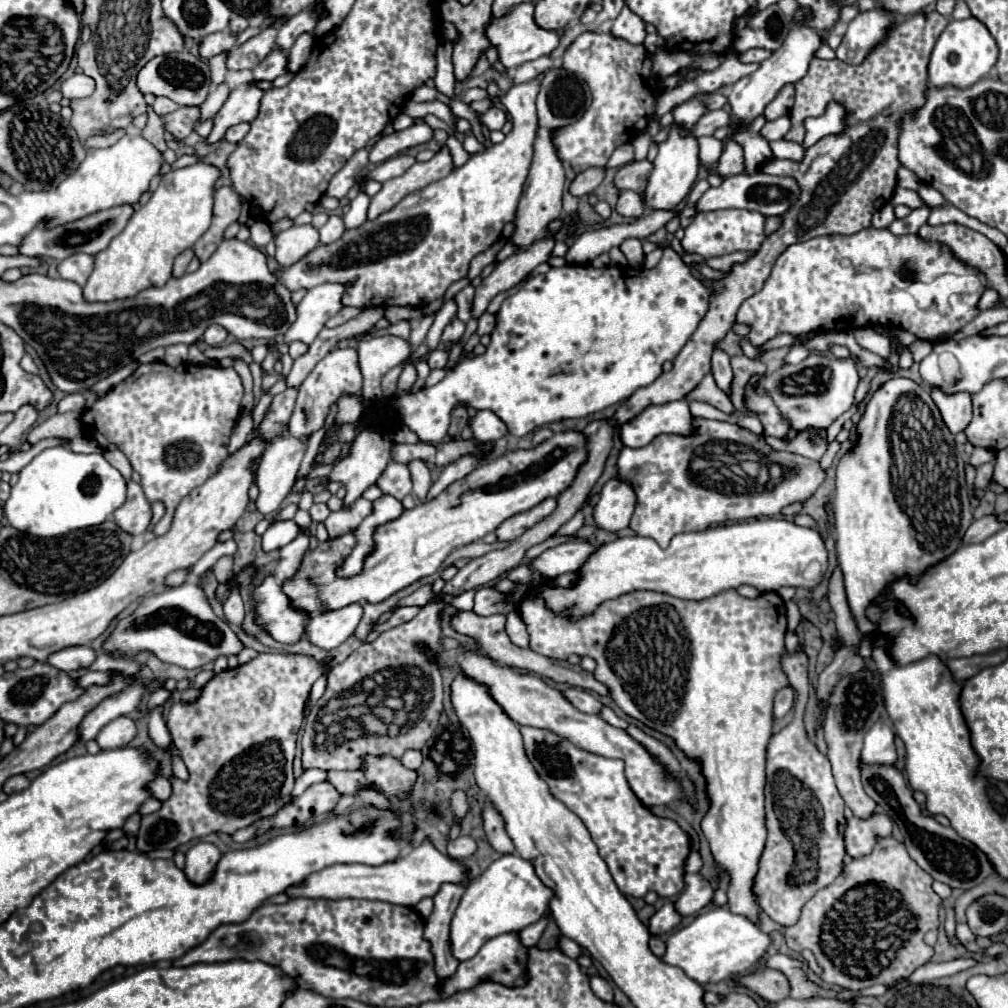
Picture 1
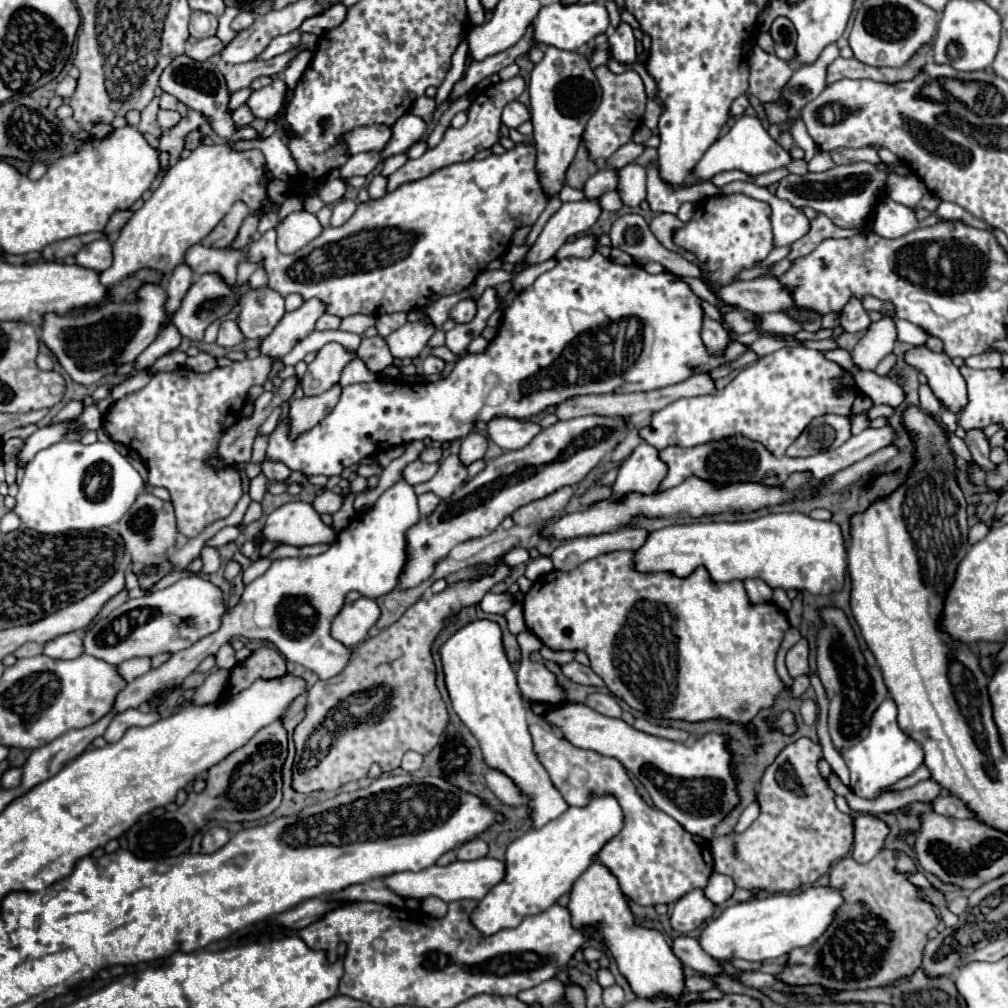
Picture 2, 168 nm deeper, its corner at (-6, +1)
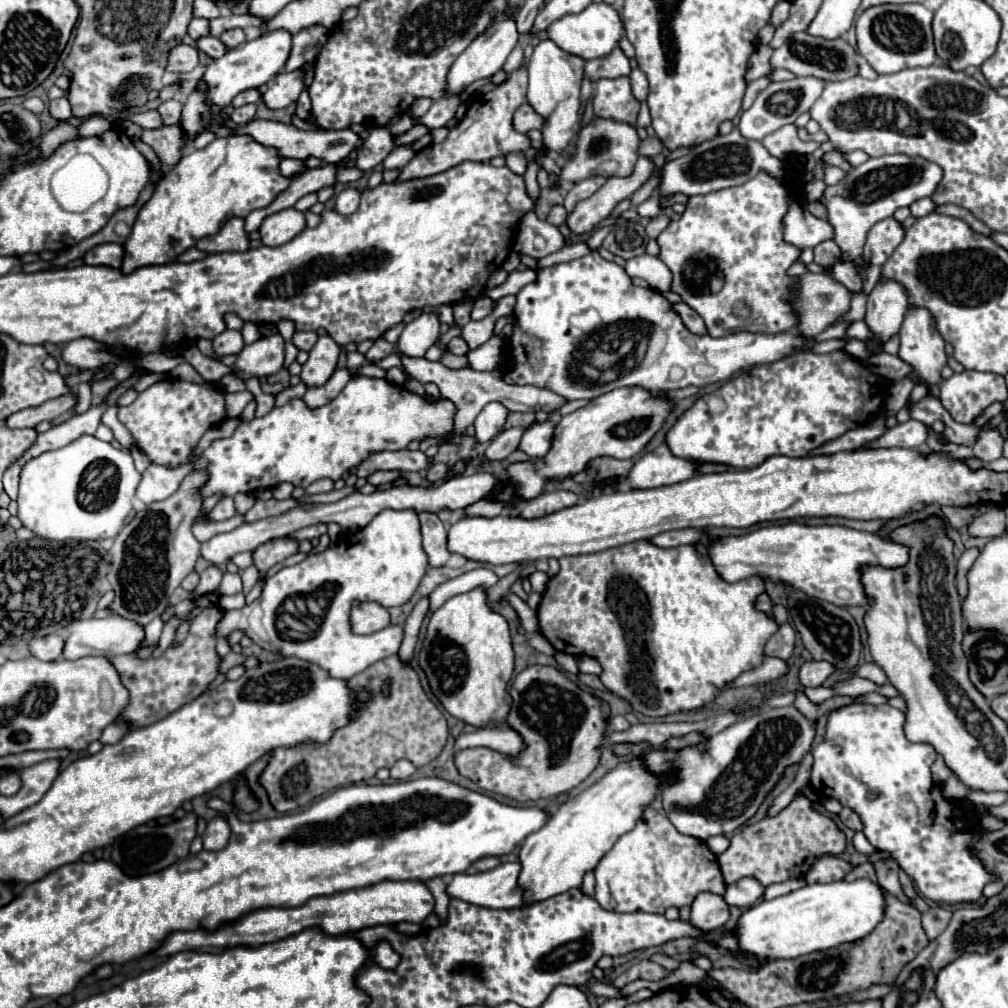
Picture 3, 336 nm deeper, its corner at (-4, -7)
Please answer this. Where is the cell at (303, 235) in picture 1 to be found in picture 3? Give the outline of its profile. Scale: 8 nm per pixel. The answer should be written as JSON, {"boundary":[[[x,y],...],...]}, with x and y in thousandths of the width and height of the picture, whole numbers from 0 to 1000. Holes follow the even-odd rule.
{"boundary":[[[281,207],[269,215],[265,215],[257,227],[259,239],[265,245],[275,245],[287,241],[299,227],[303,227],[303,211],[295,207]]]}

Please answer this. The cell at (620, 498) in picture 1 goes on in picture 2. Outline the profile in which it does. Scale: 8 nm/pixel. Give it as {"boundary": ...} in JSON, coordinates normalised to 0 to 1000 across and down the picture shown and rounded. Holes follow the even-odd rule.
{"boundary":[[[636,439],[628,451],[616,459],[608,481],[608,491],[614,493],[614,489],[626,487],[650,489],[662,467],[662,459],[654,455],[654,445],[644,439]]]}

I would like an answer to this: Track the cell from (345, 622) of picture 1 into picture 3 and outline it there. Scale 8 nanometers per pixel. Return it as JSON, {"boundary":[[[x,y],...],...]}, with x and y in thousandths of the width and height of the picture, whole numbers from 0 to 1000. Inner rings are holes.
{"boundary":[[[356,598],[348,604],[348,624],[354,630],[368,630],[386,620],[386,606],[376,598]]]}

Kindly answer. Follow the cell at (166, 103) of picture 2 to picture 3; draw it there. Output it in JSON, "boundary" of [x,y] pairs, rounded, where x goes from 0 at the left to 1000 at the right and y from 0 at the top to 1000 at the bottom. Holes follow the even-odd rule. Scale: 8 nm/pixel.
{"boundary":[[[176,98],[164,100],[164,102],[158,106],[158,112],[160,112],[160,116],[162,116],[162,122],[164,122],[164,124],[174,124],[174,122],[178,122],[178,118],[180,118],[180,108],[182,108],[182,104],[180,104]]]}

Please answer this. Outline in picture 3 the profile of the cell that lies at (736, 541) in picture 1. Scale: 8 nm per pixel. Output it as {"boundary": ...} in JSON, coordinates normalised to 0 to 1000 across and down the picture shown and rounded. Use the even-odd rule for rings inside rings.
{"boundary":[[[777,519],[749,525],[735,533],[713,533],[699,541],[701,551],[717,576],[729,578],[743,572],[755,572],[767,578],[787,580],[787,584],[801,588],[803,592],[811,592],[822,596],[830,602],[842,600],[860,600],[860,590],[856,588],[856,580],[852,574],[852,561],[876,561],[876,563],[896,563],[900,559],[900,543],[874,535],[868,529],[856,529],[848,525],[840,525],[834,521],[811,521],[803,523],[797,519]]]}

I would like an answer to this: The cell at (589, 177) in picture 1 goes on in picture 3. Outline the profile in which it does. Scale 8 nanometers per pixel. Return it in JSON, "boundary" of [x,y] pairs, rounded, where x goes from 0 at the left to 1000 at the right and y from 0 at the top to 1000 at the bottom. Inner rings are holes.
{"boundary":[[[642,136],[640,140],[636,140],[634,144],[634,154],[636,156],[650,156],[658,150],[658,142],[652,136]]]}

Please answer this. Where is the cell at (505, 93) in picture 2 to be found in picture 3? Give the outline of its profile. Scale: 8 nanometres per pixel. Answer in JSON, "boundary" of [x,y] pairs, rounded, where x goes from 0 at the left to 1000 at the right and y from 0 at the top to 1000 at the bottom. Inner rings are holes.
{"boundary":[[[515,66],[509,72],[505,72],[503,80],[499,80],[493,88],[477,94],[477,98],[473,98],[463,108],[461,116],[447,128],[441,142],[426,144],[424,148],[416,150],[410,156],[410,160],[398,168],[394,180],[408,180],[408,178],[434,174],[459,160],[485,160],[489,156],[503,152],[519,152],[527,144],[527,140],[523,134],[513,132],[507,126],[507,116],[511,108],[521,100],[521,92],[523,92],[523,68]]]}

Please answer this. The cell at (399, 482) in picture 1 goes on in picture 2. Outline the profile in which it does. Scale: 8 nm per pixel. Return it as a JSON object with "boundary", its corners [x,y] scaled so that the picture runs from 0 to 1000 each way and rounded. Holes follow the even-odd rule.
{"boundary":[[[416,455],[414,457],[410,457],[410,459],[406,459],[404,463],[402,463],[402,467],[400,467],[400,473],[402,473],[402,477],[406,479],[406,481],[416,481],[416,479],[422,479],[422,477],[426,477],[432,469],[434,469],[434,465],[436,465],[436,459],[418,459]]]}

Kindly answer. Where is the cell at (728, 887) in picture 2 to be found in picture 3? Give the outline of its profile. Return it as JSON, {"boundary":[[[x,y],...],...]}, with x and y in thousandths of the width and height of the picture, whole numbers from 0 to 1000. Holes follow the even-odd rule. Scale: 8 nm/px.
{"boundary":[[[735,872],[731,876],[721,878],[721,884],[717,888],[721,898],[729,898],[729,900],[745,900],[747,896],[751,896],[757,888],[757,878],[751,876],[749,872]]]}

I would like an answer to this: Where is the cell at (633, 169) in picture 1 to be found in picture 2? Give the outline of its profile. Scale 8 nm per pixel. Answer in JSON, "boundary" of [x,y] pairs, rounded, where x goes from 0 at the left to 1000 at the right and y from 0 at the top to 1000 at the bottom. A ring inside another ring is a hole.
{"boundary":[[[594,168],[578,184],[578,191],[582,197],[592,197],[608,188],[612,188],[612,172],[608,168]]]}

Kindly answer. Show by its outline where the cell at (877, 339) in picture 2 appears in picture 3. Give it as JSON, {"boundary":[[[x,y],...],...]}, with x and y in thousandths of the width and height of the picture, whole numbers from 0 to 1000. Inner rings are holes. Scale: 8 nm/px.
{"boundary":[[[870,281],[860,295],[860,314],[858,320],[866,330],[866,342],[872,344],[892,330],[894,318],[900,311],[898,287],[892,281]]]}

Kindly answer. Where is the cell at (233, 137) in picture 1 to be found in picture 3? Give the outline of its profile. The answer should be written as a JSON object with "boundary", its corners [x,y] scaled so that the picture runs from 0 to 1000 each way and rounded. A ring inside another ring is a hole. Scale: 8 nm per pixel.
{"boundary":[[[241,104],[241,106],[235,106],[229,114],[229,120],[235,122],[235,124],[243,124],[247,122],[251,116],[253,116],[253,110],[255,110],[255,104]]]}

